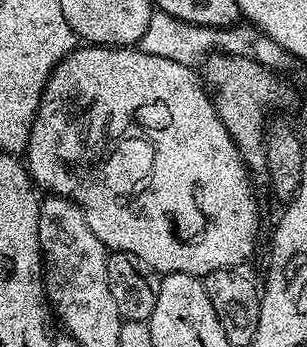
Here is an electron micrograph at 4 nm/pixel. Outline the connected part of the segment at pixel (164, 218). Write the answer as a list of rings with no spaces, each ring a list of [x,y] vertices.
[[[102,45],[79,46],[72,49],[72,51],[52,69],[50,77],[47,78],[47,82],[43,85],[43,94],[39,101],[39,108],[35,114],[35,119],[31,122],[31,132],[29,133],[29,141],[27,142],[27,150],[25,152],[25,166],[32,180],[34,180],[42,190],[44,187],[47,193],[54,193],[56,196],[78,203],[83,209],[83,215],[87,218],[87,224],[93,229],[95,236],[103,242],[104,247],[111,251],[124,251],[133,257],[137,257],[141,261],[145,261],[145,265],[150,267],[152,272],[170,273],[176,271],[177,273],[189,273],[190,275],[202,277],[214,271],[229,271],[242,268],[244,266],[242,263],[255,251],[255,234],[259,231],[259,207],[255,204],[255,191],[251,188],[252,176],[247,170],[247,164],[244,163],[243,158],[239,156],[237,145],[233,141],[231,134],[225,129],[221,117],[217,117],[217,109],[211,103],[211,96],[202,78],[190,67],[177,65],[173,61],[165,61],[165,57],[153,57],[149,53],[145,53],[138,49],[132,49],[131,47],[104,47]]]

